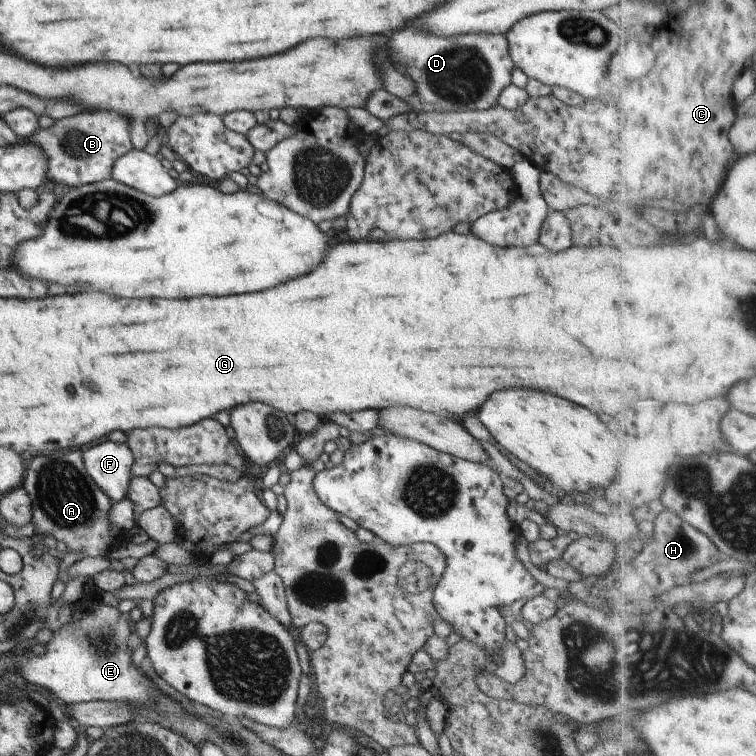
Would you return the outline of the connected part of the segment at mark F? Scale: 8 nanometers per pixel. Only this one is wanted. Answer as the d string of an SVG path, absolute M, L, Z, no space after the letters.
M101 440L95 446L86 447L81 456L89 478L110 502L125 499L125 490L132 478L130 470L133 462L126 442Z

